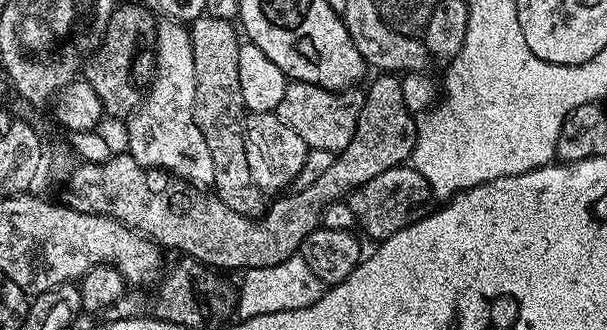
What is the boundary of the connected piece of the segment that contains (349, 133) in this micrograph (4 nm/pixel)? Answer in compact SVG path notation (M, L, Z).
M292 81L286 93L282 93L282 101L278 101L274 114L290 125L290 129L294 129L294 133L306 141L308 148L339 153L346 149L346 145L350 145L350 137L354 137L361 102L361 92L356 92L356 89L327 91L318 85Z

